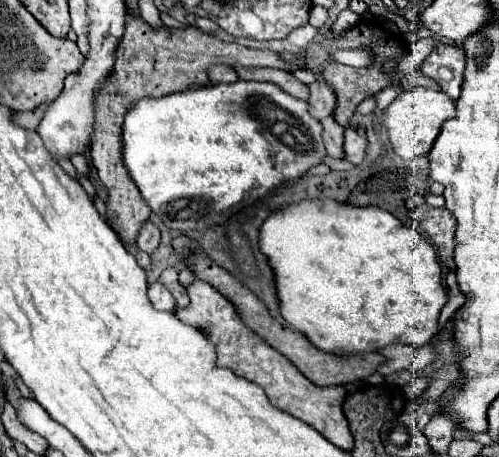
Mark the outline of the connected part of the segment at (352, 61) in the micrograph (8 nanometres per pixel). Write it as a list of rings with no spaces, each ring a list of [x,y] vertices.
[[[342,49],[338,53],[334,53],[334,57],[340,61],[340,63],[346,63],[346,65],[352,65],[352,67],[364,67],[366,63],[372,63],[372,53],[366,51],[366,49]]]

